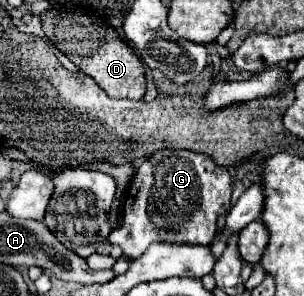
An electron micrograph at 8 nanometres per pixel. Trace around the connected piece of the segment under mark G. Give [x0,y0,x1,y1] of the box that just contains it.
[108,150,232,260]

